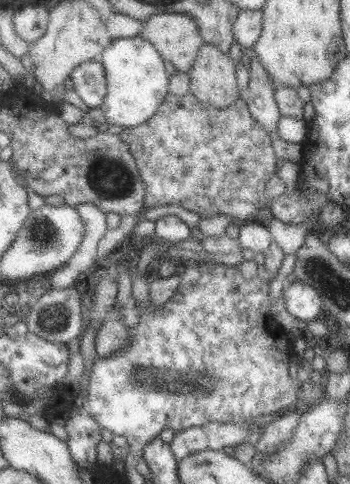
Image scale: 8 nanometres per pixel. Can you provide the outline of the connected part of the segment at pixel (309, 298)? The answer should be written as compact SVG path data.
M300 280L286 284L282 296L288 313L296 319L309 322L318 319L318 314L324 311L318 290Z

